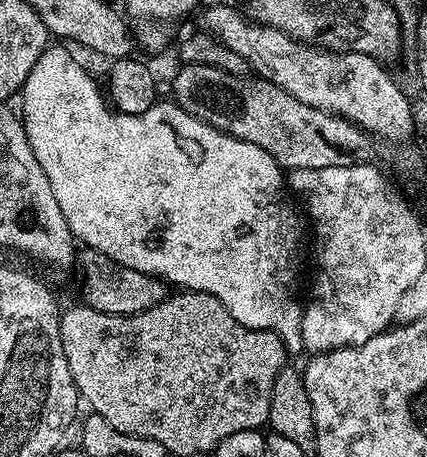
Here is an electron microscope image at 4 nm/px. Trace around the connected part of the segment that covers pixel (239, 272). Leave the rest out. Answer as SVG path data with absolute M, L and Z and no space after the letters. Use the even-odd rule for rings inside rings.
M50 45L35 61L35 69L27 73L27 81L20 89L21 111L19 118L25 125L27 141L35 153L35 161L43 165L43 173L47 173L47 181L51 181L51 193L55 193L55 201L59 201L59 209L63 209L63 217L67 217L67 225L71 229L74 240L78 244L95 249L111 261L119 265L127 265L127 269L139 269L139 273L154 275L157 279L165 280L166 284L186 291L202 291L211 293L231 313L235 321L247 329L273 331L283 341L286 352L302 350L301 314L303 303L297 300L297 278L301 275L301 242L307 235L307 227L301 224L302 212L298 204L291 198L287 190L287 179L283 169L259 145L251 145L242 139L231 137L187 113L176 102L158 101L147 113L138 115L122 115L107 102L106 96L97 88L95 80L89 76L89 71L68 51L68 46Z

